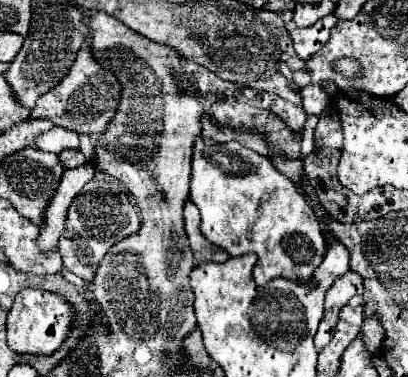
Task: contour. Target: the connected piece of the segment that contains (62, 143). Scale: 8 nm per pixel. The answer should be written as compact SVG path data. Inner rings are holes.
M53 126L51 130L39 134L35 138L35 146L45 152L61 154L63 150L77 150L79 148L79 136L73 130L67 130L63 126Z

